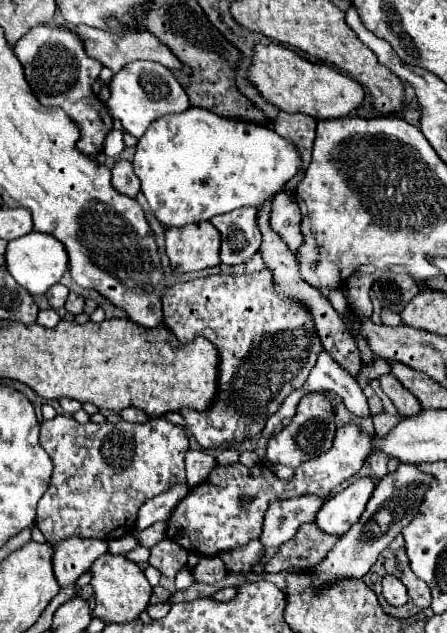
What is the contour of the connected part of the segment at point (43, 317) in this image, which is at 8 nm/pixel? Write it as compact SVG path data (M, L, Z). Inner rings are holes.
M45 309L45 311L39 311L39 317L37 317L37 323L41 325L41 327L55 327L57 323L61 321L61 317L57 315L57 311L55 309Z

